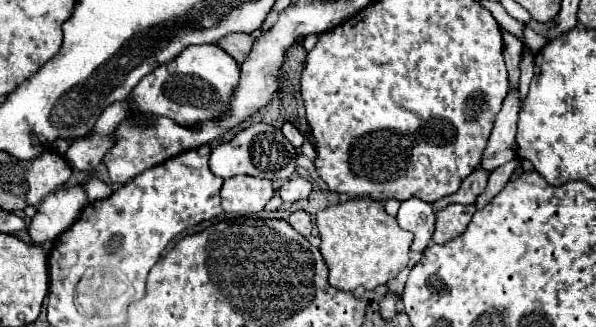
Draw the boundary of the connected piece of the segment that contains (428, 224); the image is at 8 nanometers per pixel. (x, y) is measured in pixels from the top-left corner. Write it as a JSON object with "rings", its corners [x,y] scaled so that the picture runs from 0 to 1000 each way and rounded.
{"rings":[[[686,606],[686,612],[673,618],[666,679],[676,703],[686,703],[696,716],[690,765],[710,771],[730,703],[730,648],[727,648],[723,624],[706,618],[703,606]]]}

